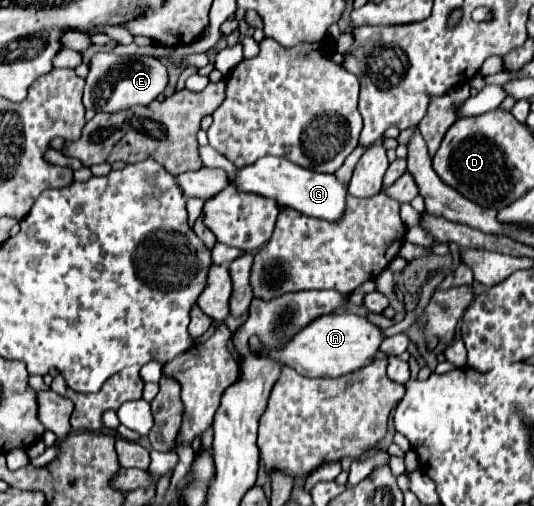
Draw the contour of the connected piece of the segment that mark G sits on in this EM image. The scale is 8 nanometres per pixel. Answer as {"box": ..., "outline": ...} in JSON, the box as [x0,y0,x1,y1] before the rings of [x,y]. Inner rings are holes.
{"box":[234,156,348,222],"outline":[[[264,156],[258,162],[240,168],[238,178],[234,182],[238,190],[262,194],[266,198],[274,198],[280,206],[294,208],[306,216],[322,218],[328,222],[338,222],[346,210],[346,198],[348,198],[348,186],[344,182],[338,182],[336,174],[318,174],[314,170],[306,170],[302,166],[296,166],[294,162],[286,158],[276,156]]]}

